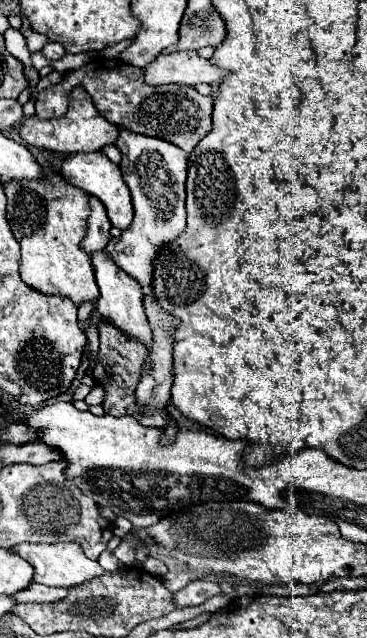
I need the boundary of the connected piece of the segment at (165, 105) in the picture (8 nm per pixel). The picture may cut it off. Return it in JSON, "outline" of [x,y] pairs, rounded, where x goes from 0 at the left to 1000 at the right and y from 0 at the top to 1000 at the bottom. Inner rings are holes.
{"outline":[[[281,88],[248,94],[215,110],[188,113],[161,132],[106,144],[95,163],[101,182],[106,185],[172,182],[185,172],[188,144],[204,135],[226,135],[248,147],[259,169],[275,176],[286,188],[308,191],[313,197],[362,204],[373,210],[460,219],[488,232],[499,232],[504,238],[526,238],[531,226],[575,204],[575,172],[580,172],[575,150],[548,150],[531,138],[488,132],[406,135],[390,129],[384,107],[362,107],[330,94],[297,94]]]}

